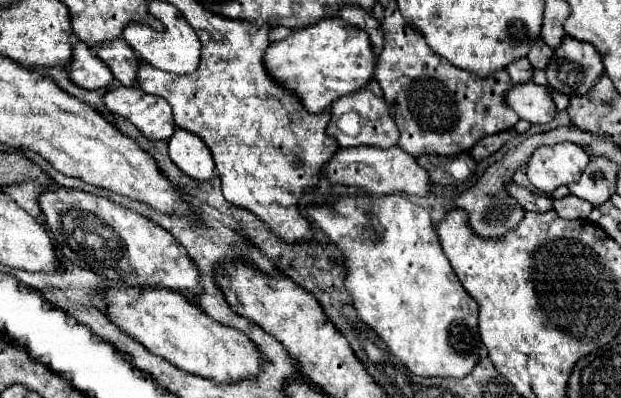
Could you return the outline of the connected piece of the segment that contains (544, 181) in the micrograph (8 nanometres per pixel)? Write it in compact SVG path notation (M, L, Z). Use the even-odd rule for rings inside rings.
M575 143L539 147L527 163L527 177L541 193L553 193L559 185L579 181L589 155Z

